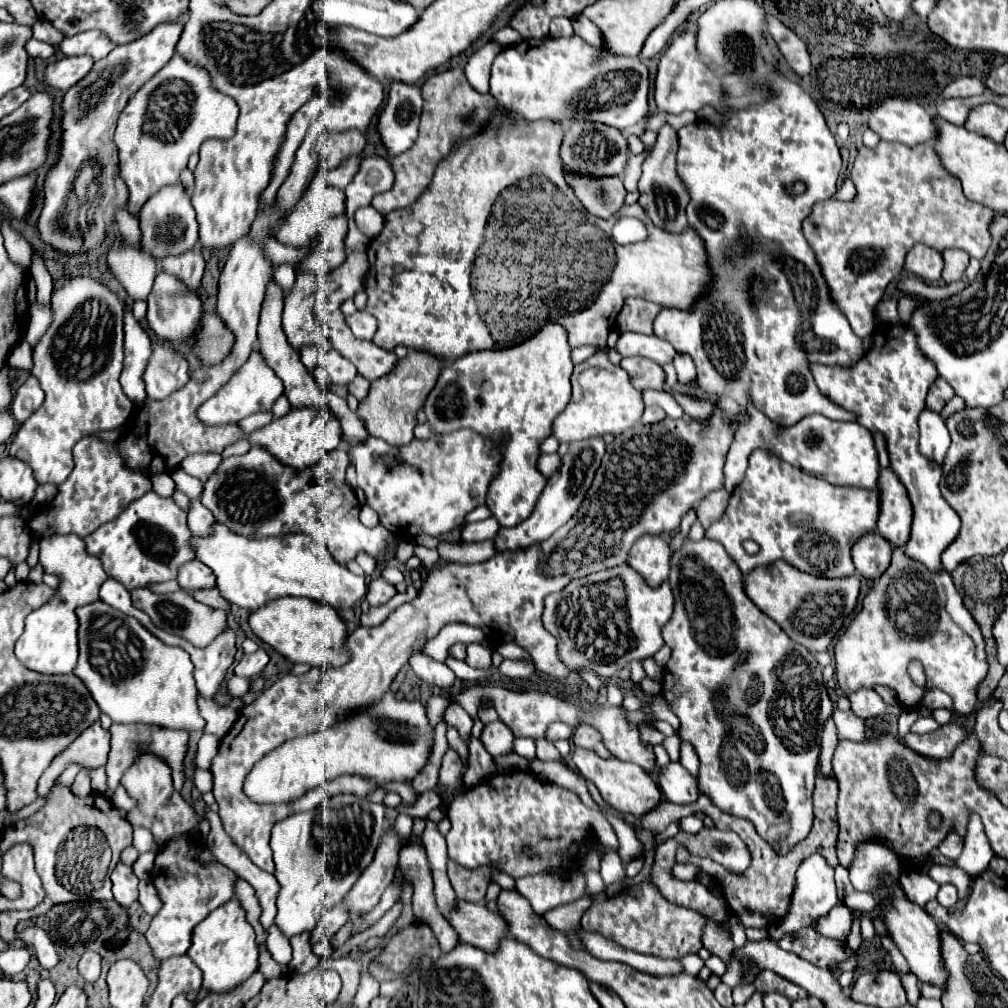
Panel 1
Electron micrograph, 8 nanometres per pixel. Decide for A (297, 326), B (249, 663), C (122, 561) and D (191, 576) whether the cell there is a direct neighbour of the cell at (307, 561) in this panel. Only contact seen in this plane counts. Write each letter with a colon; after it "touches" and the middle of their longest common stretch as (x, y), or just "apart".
A: apart
B: apart
C: touches (193, 547)
D: touches (210, 567)

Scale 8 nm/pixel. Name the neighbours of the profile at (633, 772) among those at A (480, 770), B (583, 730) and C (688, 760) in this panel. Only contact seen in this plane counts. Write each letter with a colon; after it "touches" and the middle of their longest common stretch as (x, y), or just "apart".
A: apart
B: touches (592, 751)
C: apart

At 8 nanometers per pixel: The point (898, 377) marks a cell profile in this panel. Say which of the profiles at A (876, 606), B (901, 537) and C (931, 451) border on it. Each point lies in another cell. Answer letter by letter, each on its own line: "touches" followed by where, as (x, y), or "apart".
A: touches (919, 561)
B: touches (908, 499)
C: touches (919, 439)

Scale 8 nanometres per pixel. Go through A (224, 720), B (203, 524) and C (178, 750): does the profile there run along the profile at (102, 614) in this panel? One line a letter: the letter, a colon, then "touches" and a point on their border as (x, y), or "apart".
A: touches (199, 713)
B: apart
C: touches (150, 726)

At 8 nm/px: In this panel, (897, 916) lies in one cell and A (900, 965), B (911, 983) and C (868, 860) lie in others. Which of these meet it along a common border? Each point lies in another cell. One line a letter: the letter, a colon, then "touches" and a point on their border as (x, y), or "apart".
A: touches (900, 951)
B: touches (916, 976)
C: touches (879, 874)

